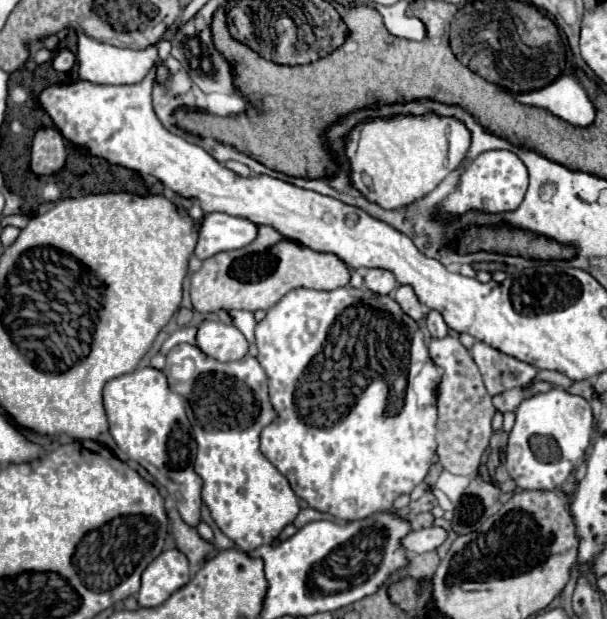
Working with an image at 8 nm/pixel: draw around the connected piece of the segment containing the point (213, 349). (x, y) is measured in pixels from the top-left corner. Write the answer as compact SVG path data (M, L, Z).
M203 322L197 332L197 346L211 358L219 362L243 360L249 352L249 342L231 324L223 322Z

